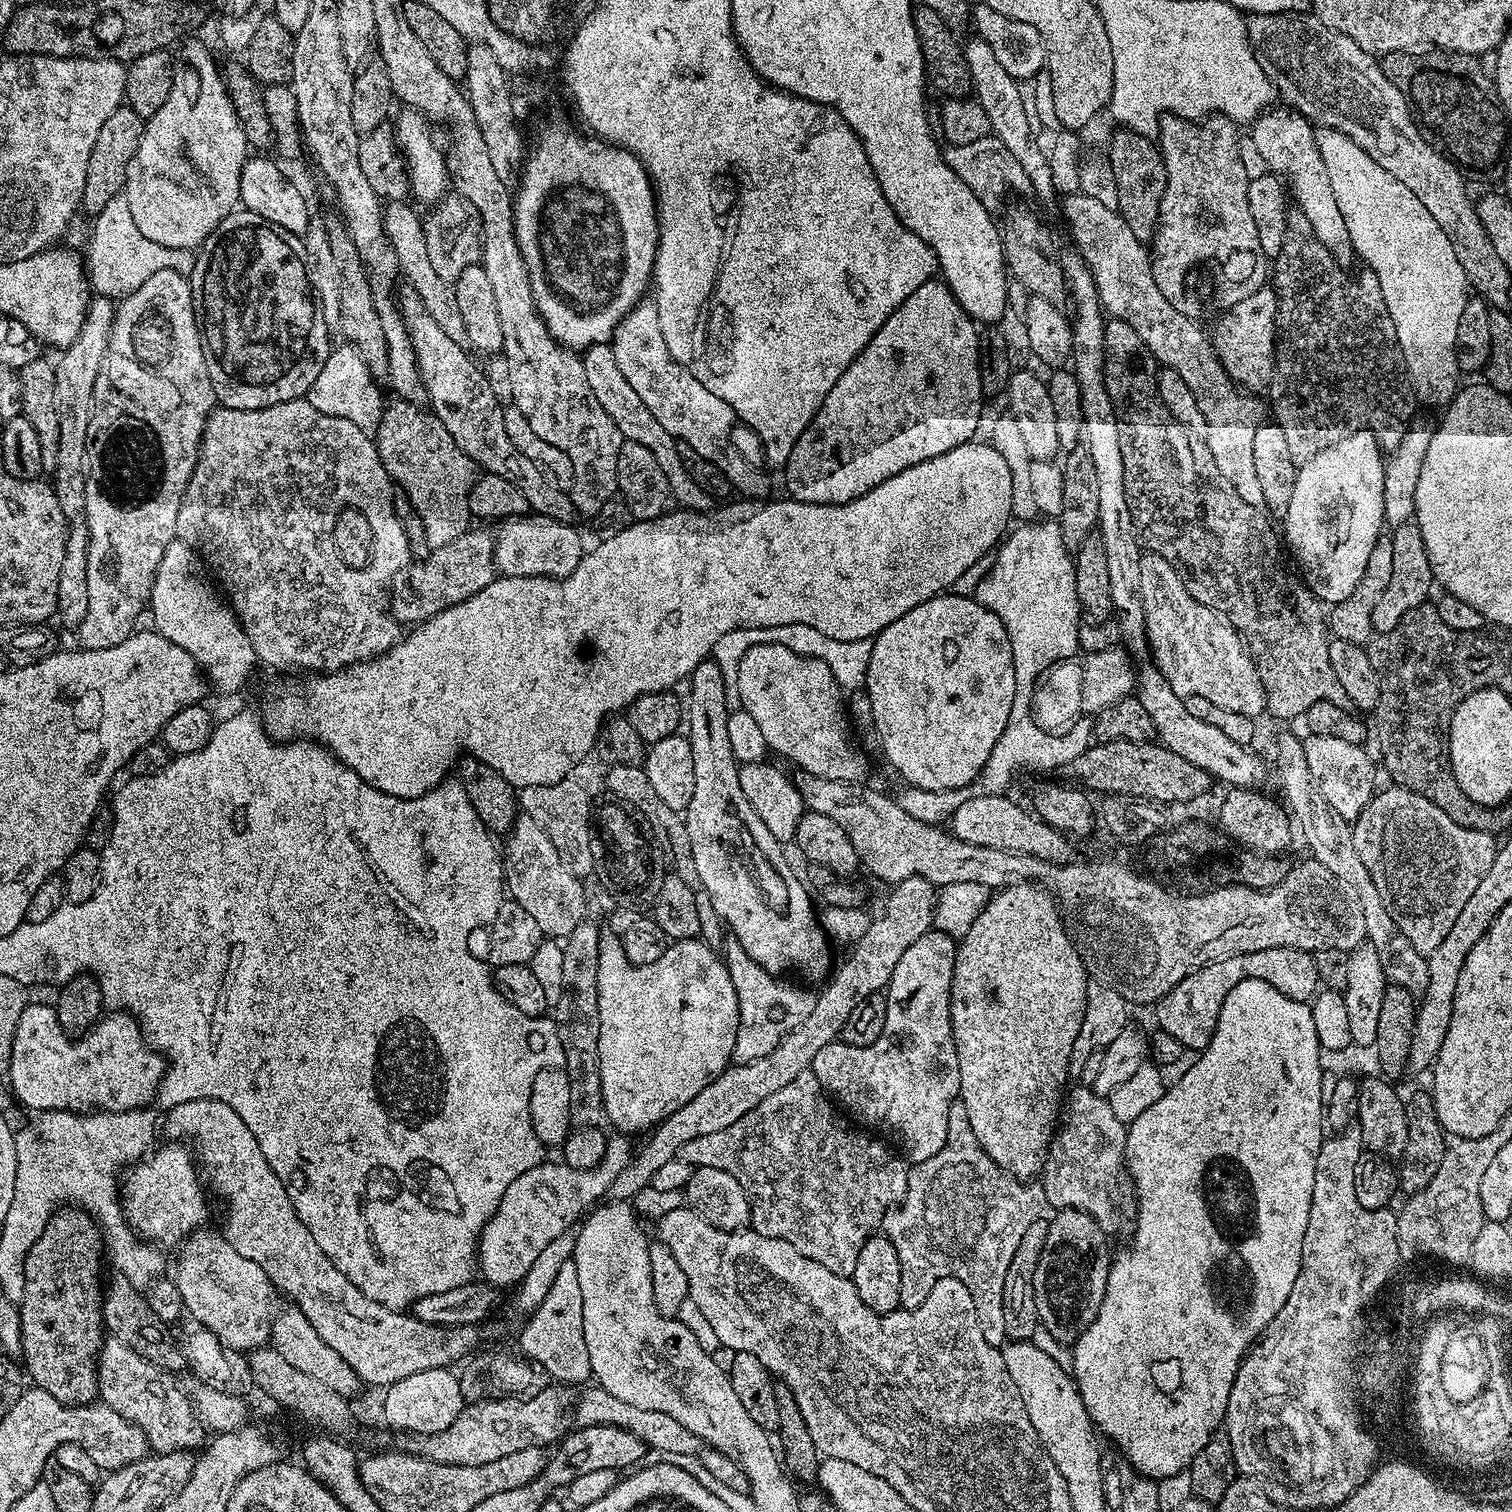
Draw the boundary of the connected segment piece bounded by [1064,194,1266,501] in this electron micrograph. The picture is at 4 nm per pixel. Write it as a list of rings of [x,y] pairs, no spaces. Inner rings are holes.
[[[1083,194],[1075,195],[1065,198],[1064,216],[1068,219],[1069,226],[1072,227],[1072,240],[1076,243],[1077,248],[1075,248],[1075,251],[1080,259],[1088,265],[1088,271],[1091,272],[1094,278],[1101,308],[1113,320],[1130,322],[1130,326],[1134,326],[1134,330],[1138,330],[1138,338],[1142,338],[1142,342],[1146,342],[1146,346],[1154,354],[1154,358],[1164,368],[1173,368],[1182,376],[1186,386],[1190,388],[1194,398],[1197,399],[1198,410],[1201,411],[1203,416],[1203,427],[1208,428],[1206,443],[1210,454],[1214,458],[1214,466],[1218,466],[1218,470],[1222,470],[1222,474],[1228,479],[1230,486],[1234,486],[1238,490],[1238,494],[1242,494],[1244,500],[1251,501],[1253,498],[1259,497],[1260,487],[1258,486],[1258,474],[1254,470],[1251,442],[1255,436],[1255,431],[1258,430],[1265,419],[1265,405],[1263,408],[1252,397],[1255,395],[1245,394],[1241,391],[1232,377],[1224,371],[1223,366],[1220,365],[1220,360],[1212,350],[1209,333],[1207,331],[1204,333],[1187,316],[1189,314],[1187,311],[1175,308],[1173,304],[1166,302],[1162,290],[1158,290],[1158,282],[1154,282],[1152,257],[1145,241],[1134,238],[1130,226],[1126,226],[1124,219],[1120,217],[1120,213],[1110,206],[1102,206],[1102,202],[1098,202],[1098,198],[1090,198]]]

